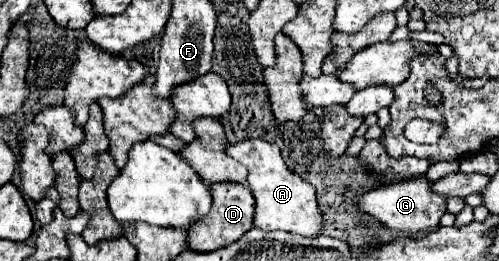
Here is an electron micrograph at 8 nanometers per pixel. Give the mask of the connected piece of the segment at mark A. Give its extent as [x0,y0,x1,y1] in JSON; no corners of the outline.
[228,138,324,238]

